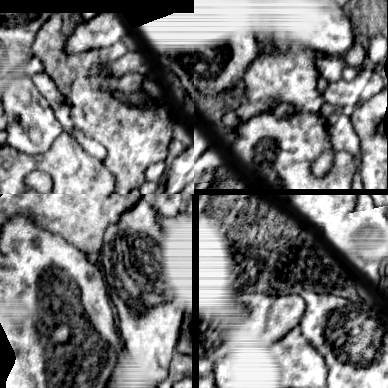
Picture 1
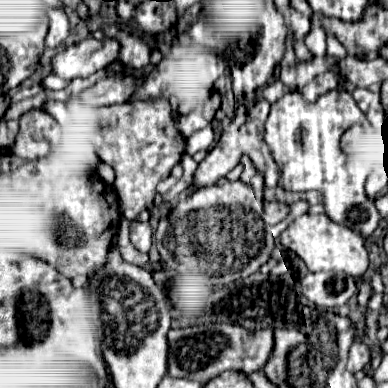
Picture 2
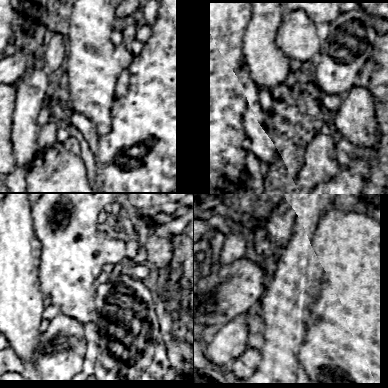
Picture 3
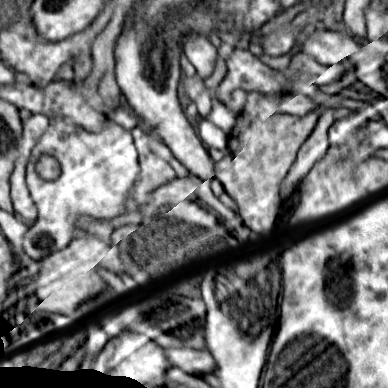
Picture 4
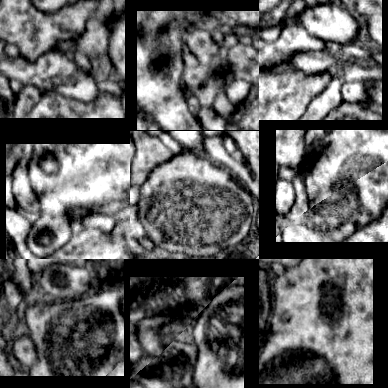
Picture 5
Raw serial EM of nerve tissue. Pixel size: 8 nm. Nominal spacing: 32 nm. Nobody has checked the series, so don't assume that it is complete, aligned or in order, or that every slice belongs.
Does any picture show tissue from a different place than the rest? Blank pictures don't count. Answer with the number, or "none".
3

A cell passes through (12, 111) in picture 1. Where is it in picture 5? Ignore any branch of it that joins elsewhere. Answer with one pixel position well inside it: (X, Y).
(355, 94)

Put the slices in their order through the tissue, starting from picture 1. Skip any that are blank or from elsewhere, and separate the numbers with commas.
1, 2, 4, 5

